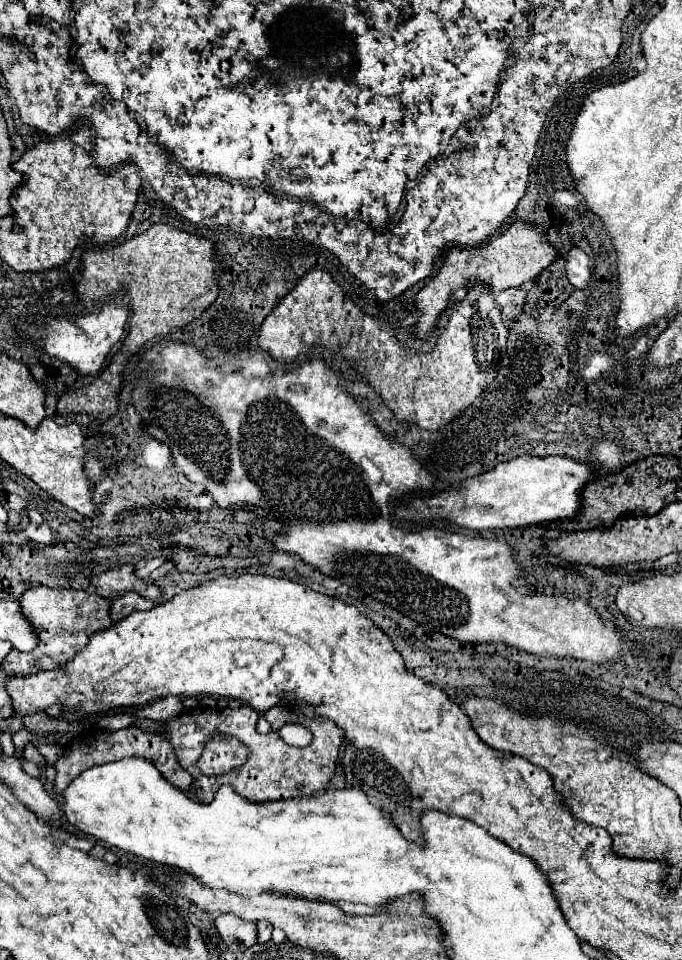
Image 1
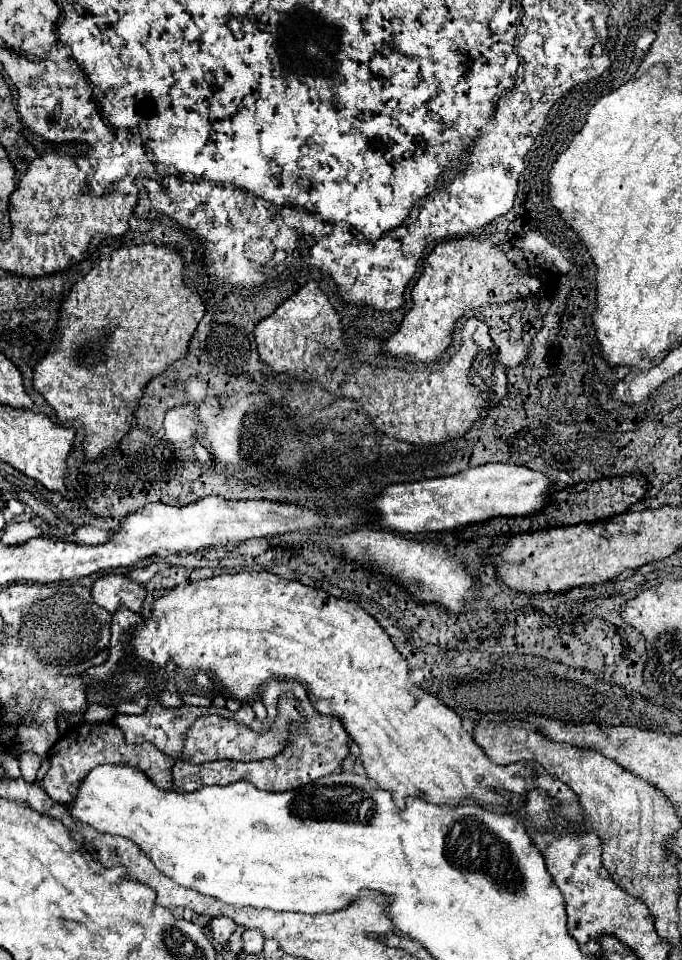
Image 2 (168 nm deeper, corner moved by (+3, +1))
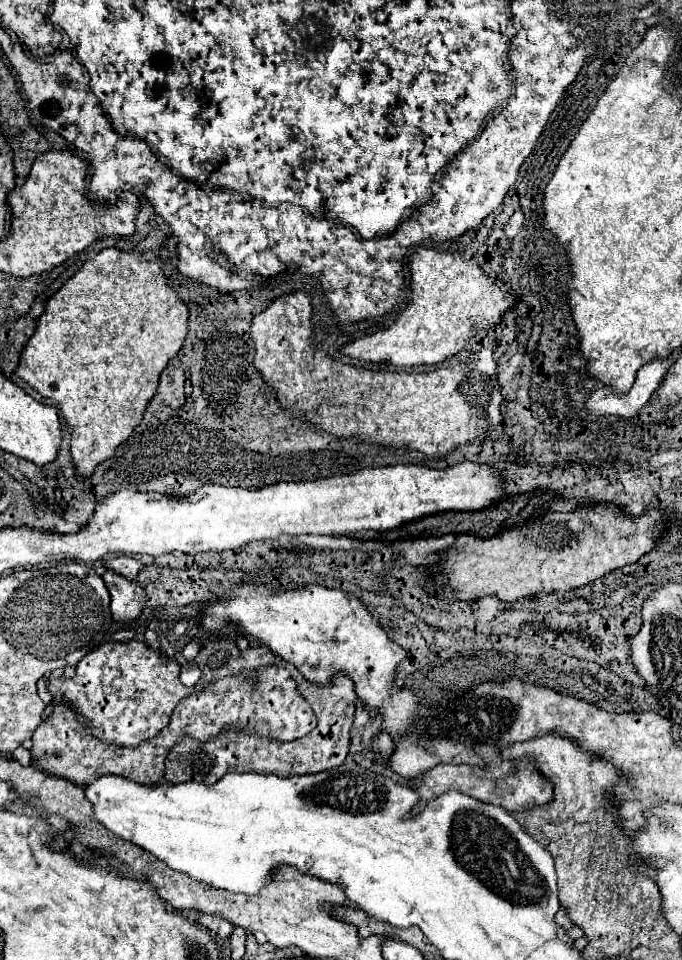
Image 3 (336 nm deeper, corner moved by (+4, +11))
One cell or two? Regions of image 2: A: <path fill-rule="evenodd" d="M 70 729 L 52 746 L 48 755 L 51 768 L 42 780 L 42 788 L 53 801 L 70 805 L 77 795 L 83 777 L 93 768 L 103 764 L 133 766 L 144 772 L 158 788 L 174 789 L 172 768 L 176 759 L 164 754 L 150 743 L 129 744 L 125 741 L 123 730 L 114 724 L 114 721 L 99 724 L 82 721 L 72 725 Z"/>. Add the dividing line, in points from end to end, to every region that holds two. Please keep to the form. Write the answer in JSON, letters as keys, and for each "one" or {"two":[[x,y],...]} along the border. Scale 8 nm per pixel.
{"A":"one"}

